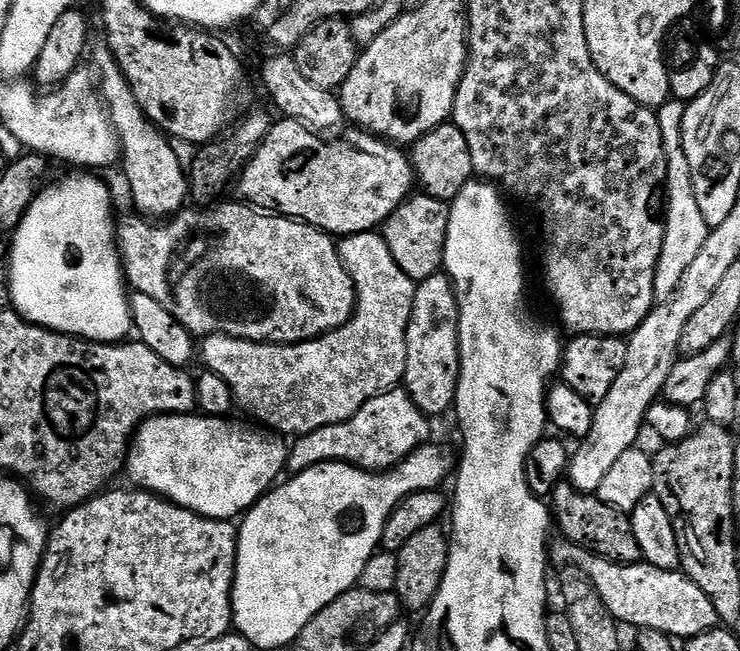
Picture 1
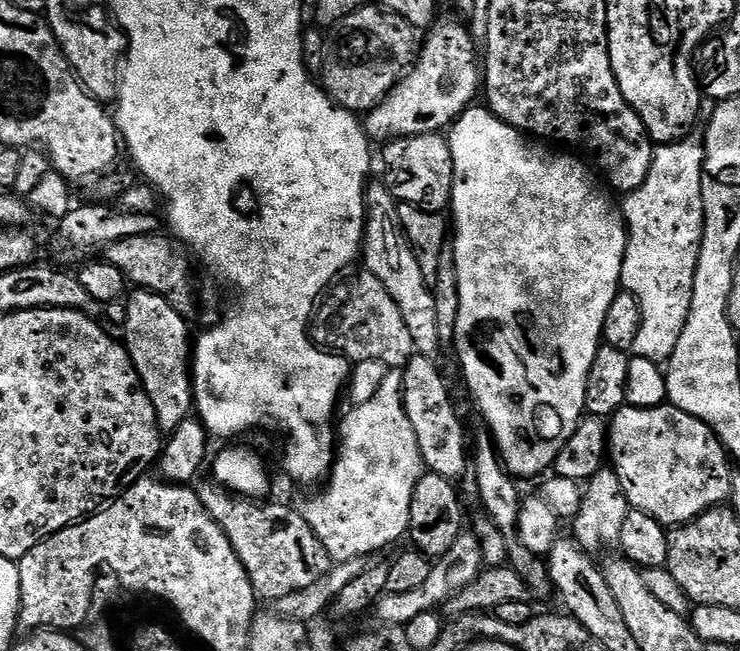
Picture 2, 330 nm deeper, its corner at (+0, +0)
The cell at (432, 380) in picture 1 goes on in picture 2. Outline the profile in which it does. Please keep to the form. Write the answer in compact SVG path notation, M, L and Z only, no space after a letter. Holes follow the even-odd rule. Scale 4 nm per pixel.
M421 354L413 355L404 368L404 405L407 417L414 427L415 438L418 439L419 450L423 456L425 467L442 477L451 480L466 468L466 454L470 448L466 446L464 428L458 418L446 382L431 357Z

